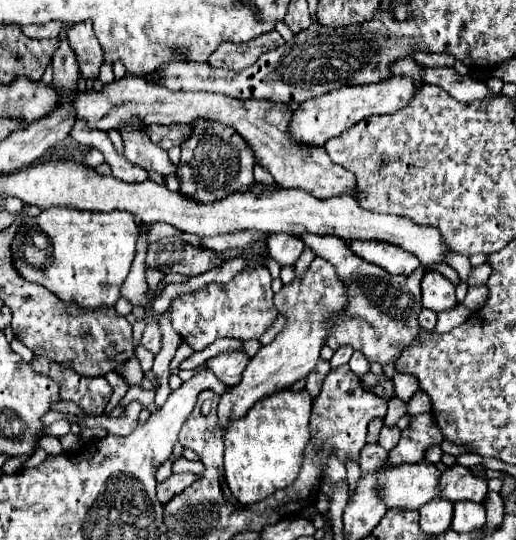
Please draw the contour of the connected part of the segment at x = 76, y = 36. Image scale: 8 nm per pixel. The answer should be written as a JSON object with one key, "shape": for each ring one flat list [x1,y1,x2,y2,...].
{"shape":[[79,23,73,25,67,31,67,39,77,55,83,79,97,79,99,77,99,67,103,63,103,49,95,37,93,23]]}

